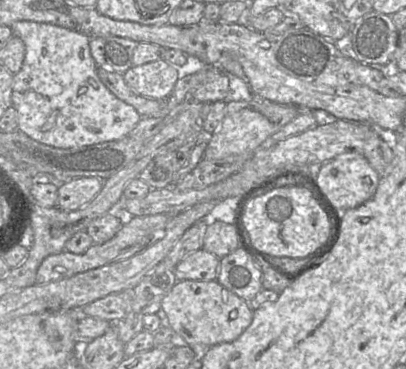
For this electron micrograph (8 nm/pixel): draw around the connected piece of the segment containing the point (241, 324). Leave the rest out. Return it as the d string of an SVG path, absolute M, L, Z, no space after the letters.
M216 280L177 281L163 299L161 311L177 335L177 341L206 347L236 340L249 327L253 318L253 311L248 308L248 303Z

